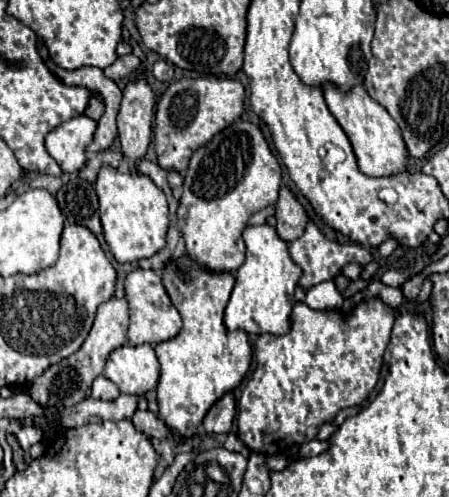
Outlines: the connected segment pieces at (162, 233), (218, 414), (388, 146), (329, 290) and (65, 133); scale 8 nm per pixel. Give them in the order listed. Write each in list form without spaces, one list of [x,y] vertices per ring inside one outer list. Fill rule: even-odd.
[[[104,165],[96,177],[96,193],[100,199],[100,219],[104,227],[104,239],[118,263],[138,261],[142,257],[152,257],[166,245],[168,201],[160,187],[148,175],[138,171],[122,173],[112,165]]]
[[[230,391],[210,407],[202,421],[202,427],[208,433],[228,433],[234,425],[234,417],[236,417],[236,397]]]
[[[324,83],[322,91],[324,91],[324,99],[326,99],[330,113],[336,117],[336,121],[348,135],[356,161],[358,161],[358,169],[364,175],[384,177],[384,175],[402,173],[406,169],[408,153],[406,153],[406,145],[402,141],[400,127],[388,115],[388,111],[366,93],[364,85],[354,85],[352,89],[342,91],[334,83]]]
[[[324,281],[320,285],[314,285],[308,293],[306,293],[306,305],[312,307],[314,311],[328,311],[334,309],[338,311],[342,307],[344,297],[336,291],[334,281]]]
[[[78,115],[46,135],[46,151],[60,165],[62,171],[74,173],[84,167],[86,145],[92,141],[96,121]]]

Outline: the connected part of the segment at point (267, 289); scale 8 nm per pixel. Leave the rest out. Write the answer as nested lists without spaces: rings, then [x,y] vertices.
[[[264,223],[244,229],[246,241],[246,261],[236,271],[236,285],[226,307],[224,325],[234,331],[242,329],[246,333],[272,333],[282,335],[290,329],[290,313],[294,305],[294,291],[300,281],[302,269],[292,261],[288,253],[288,243],[280,239],[276,227]]]

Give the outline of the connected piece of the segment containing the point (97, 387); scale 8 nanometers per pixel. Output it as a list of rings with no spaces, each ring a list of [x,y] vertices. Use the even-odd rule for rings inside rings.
[[[104,375],[96,377],[94,383],[92,383],[92,397],[94,399],[104,399],[104,401],[112,401],[120,395],[120,389],[110,381],[106,379]]]

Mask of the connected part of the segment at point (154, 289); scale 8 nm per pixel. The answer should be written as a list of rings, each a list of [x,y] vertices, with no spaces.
[[[138,267],[132,273],[128,273],[124,279],[124,289],[126,289],[128,305],[130,305],[130,329],[128,329],[130,345],[140,345],[140,343],[158,345],[166,339],[172,339],[180,331],[180,327],[182,327],[180,313],[172,305],[160,277],[152,269]]]

